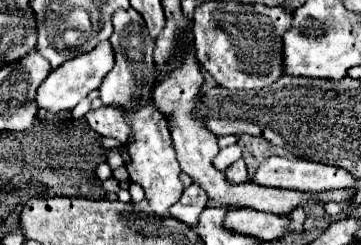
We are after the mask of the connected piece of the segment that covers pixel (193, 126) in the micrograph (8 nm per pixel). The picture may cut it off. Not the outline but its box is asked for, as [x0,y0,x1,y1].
[152,54,304,216]

